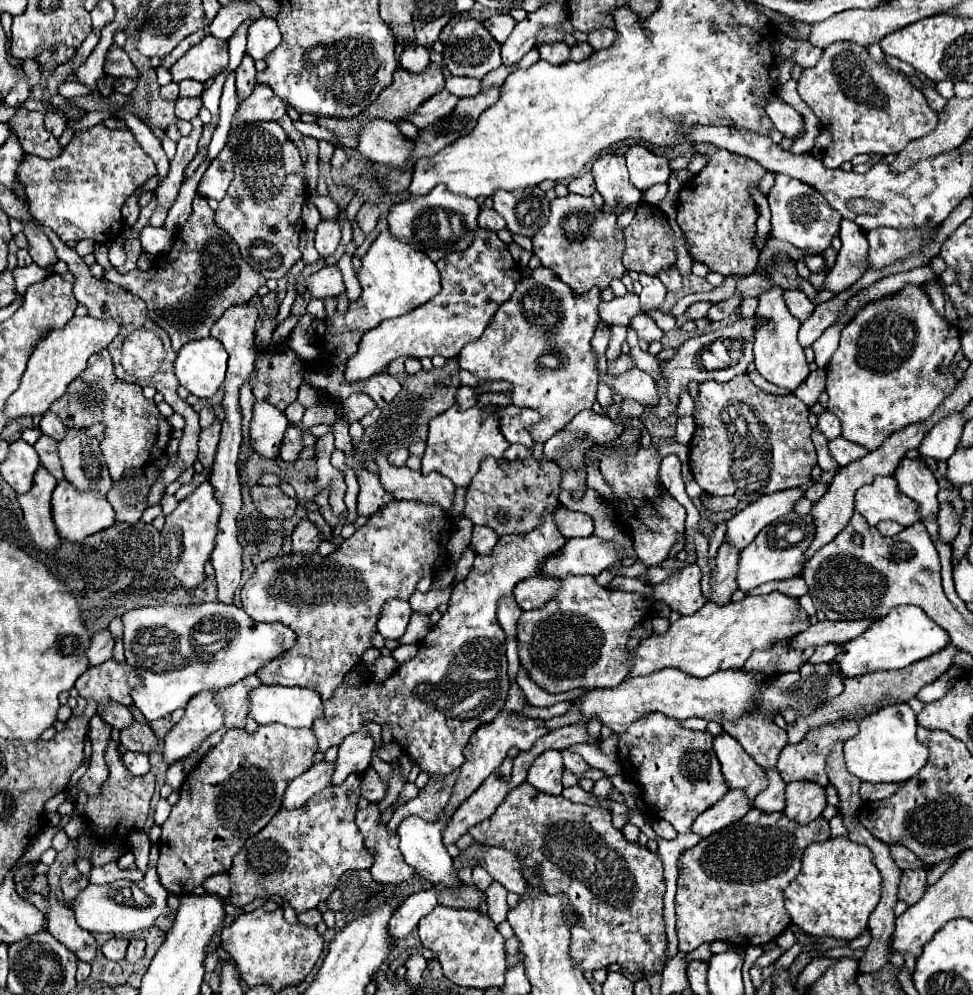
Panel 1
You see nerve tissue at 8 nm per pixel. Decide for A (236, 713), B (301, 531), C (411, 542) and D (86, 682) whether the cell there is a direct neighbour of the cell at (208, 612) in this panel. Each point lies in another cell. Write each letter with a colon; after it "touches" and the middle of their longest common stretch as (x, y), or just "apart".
A: touches (236, 682)
B: apart
C: touches (272, 622)
D: touches (139, 678)

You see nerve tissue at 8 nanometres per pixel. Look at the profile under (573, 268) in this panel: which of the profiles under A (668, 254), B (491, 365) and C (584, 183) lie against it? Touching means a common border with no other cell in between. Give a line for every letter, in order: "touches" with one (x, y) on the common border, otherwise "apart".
A: touches (623, 251)
B: touches (567, 284)
C: touches (580, 194)

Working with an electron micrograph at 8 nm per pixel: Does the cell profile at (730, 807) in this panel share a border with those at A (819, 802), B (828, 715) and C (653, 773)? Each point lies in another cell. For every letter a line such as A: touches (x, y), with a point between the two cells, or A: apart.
A: apart
B: apart
C: touches (708, 808)

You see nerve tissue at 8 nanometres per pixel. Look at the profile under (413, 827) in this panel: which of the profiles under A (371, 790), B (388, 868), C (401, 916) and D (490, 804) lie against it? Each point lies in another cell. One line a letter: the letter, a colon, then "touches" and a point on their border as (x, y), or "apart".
A: apart
B: touches (403, 855)
C: touches (440, 883)
D: touches (443, 831)

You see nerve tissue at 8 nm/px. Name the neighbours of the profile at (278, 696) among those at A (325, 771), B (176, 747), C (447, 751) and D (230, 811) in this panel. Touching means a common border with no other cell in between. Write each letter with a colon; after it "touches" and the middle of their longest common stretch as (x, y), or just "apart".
A: apart
B: apart
C: touches (319, 717)
D: touches (285, 725)

